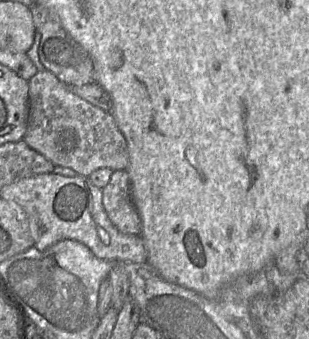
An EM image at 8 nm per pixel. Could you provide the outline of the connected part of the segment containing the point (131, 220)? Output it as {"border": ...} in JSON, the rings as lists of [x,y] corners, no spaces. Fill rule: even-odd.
{"border":[[[113,171],[102,193],[103,206],[112,224],[123,234],[139,235],[141,218],[132,201],[127,171]]]}

